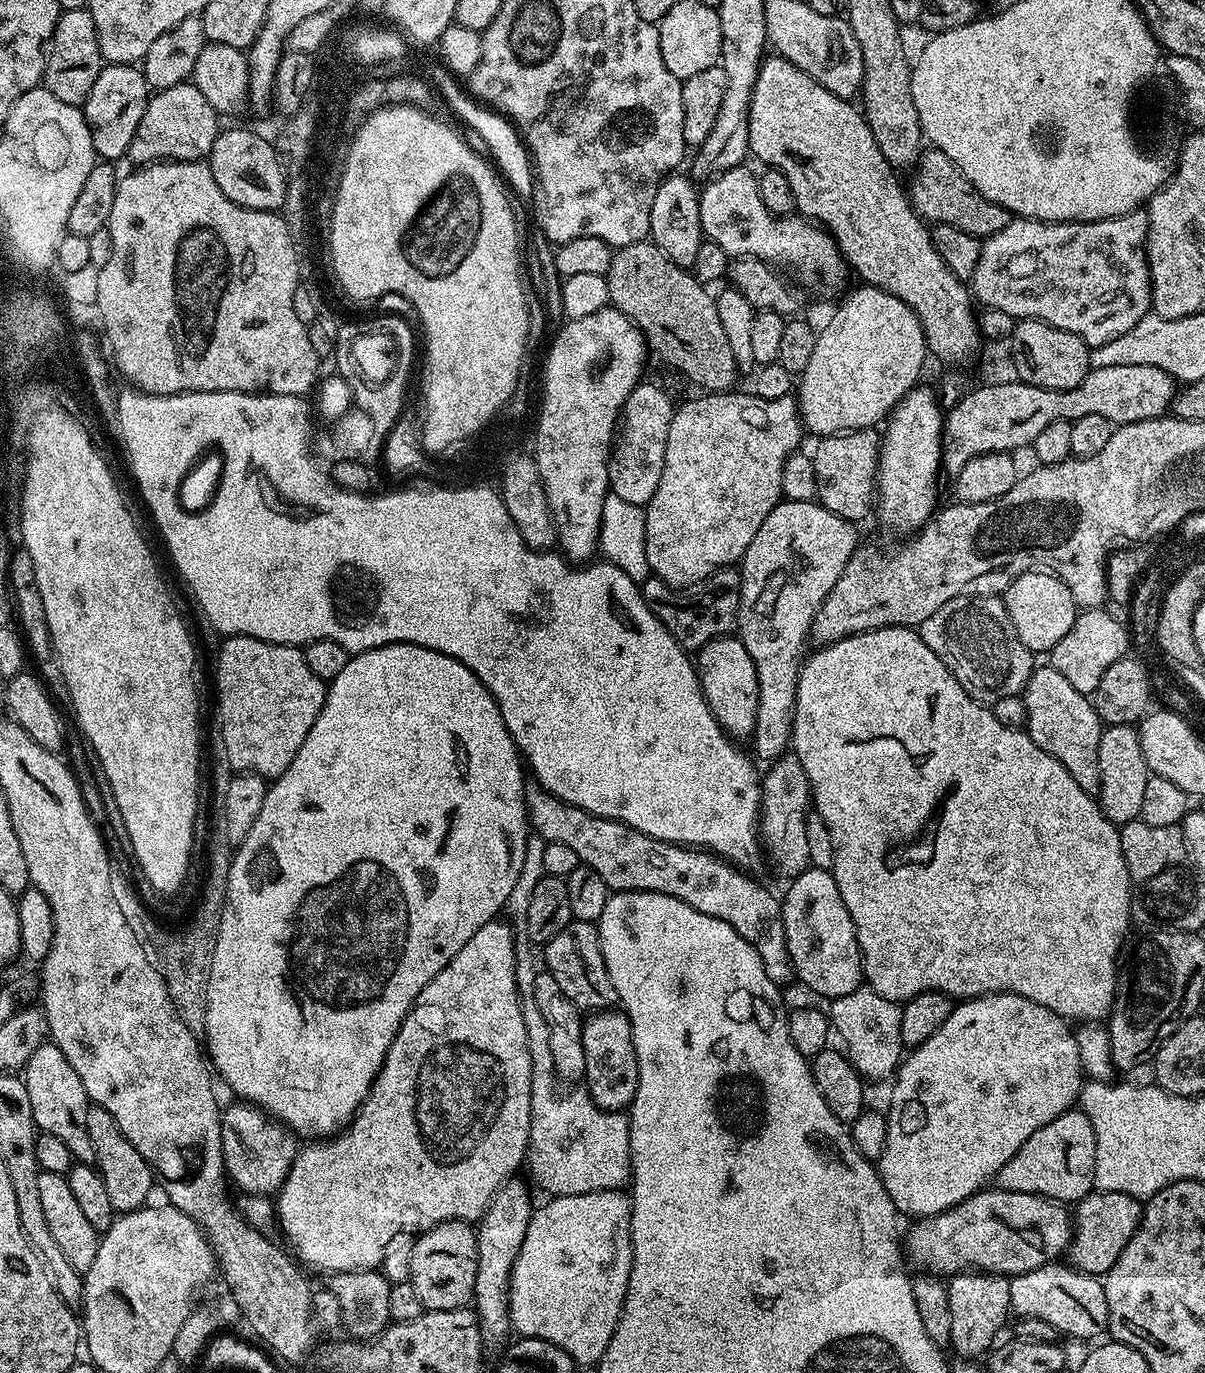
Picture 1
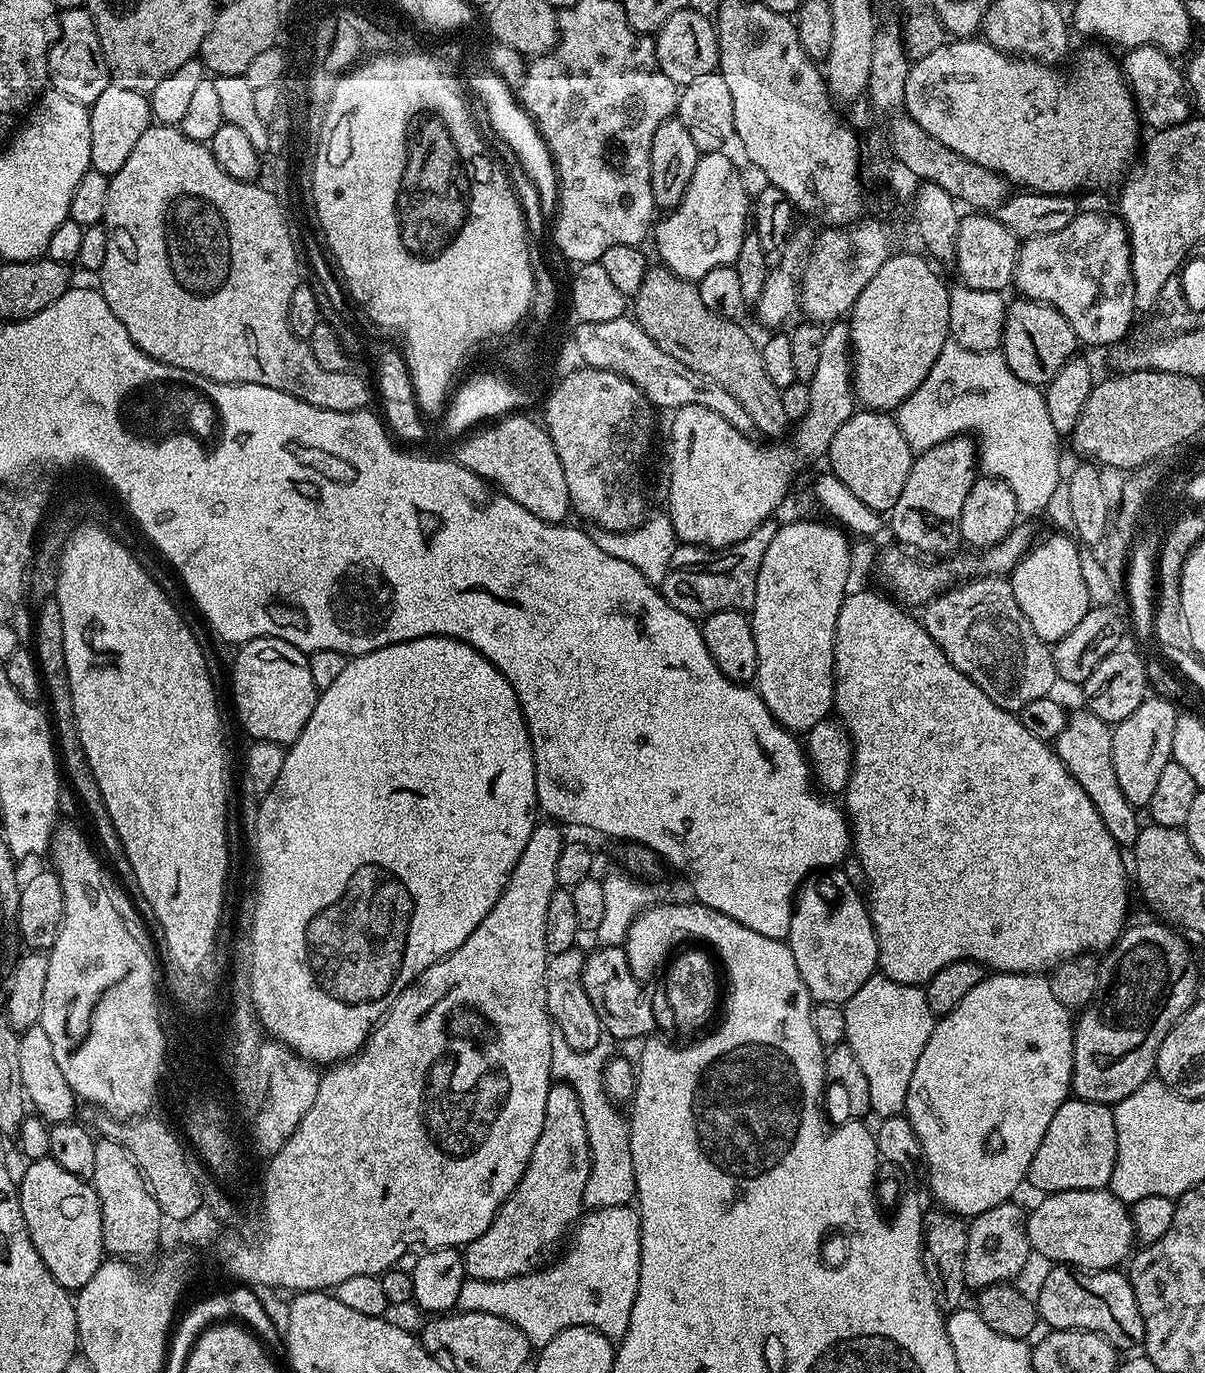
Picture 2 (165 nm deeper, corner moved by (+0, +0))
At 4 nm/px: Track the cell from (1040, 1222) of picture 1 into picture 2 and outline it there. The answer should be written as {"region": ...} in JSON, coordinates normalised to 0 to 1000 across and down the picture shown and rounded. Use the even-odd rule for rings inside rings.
{"region":[[[902,865],[901,867],[898,867],[888,867],[887,868],[874,868],[867,870],[866,874],[863,878],[861,878],[857,883],[854,882],[851,886],[851,897],[853,898],[853,905],[856,908],[856,911],[861,916],[867,915],[868,917],[873,918],[870,919],[876,919],[880,922],[892,922],[896,925],[905,925],[908,926],[915,926],[917,925],[926,925],[930,923],[929,920],[935,918],[937,916],[940,914],[941,908],[944,905],[943,902],[943,892],[939,891],[939,884],[937,878],[932,877],[924,868],[917,867],[916,865]]]}

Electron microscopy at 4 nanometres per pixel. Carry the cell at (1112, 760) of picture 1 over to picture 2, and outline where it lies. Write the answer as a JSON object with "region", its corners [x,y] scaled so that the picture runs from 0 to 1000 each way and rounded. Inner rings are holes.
{"region":[[[956,505],[948,511],[948,514],[944,514],[944,517],[941,517],[941,520],[938,520],[938,523],[931,523],[931,526],[923,530],[924,564],[928,566],[928,571],[931,572],[931,578],[934,578],[934,584],[938,584],[944,590],[952,589],[954,581],[958,581],[958,575],[964,564],[964,560],[973,554],[974,529],[978,524],[976,516],[978,516],[975,512]]]}

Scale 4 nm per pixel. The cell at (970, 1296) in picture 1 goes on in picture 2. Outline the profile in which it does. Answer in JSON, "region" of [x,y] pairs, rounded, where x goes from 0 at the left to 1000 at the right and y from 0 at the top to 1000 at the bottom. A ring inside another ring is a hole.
{"region":[[[843,875],[829,877],[825,881],[806,886],[803,891],[803,904],[800,914],[800,934],[804,939],[821,938],[823,935],[842,933],[843,929],[853,921],[857,914],[851,897],[851,883]]]}

